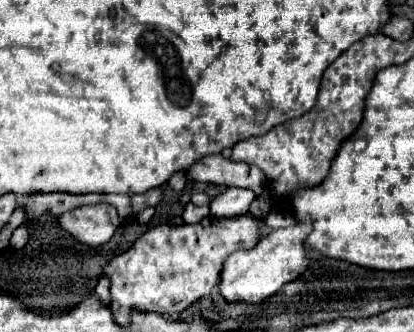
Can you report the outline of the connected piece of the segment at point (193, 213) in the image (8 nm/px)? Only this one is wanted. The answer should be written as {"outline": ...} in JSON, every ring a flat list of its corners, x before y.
{"outline":[[193,202,187,204,187,214,185,214,185,222,199,222,203,218,209,216,209,208,207,206,195,206]]}

